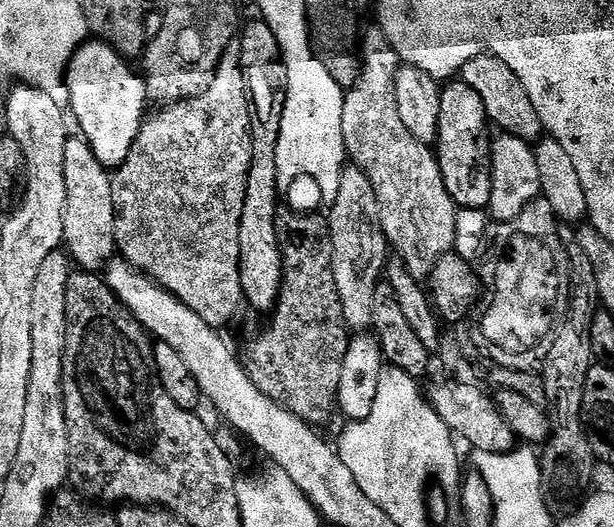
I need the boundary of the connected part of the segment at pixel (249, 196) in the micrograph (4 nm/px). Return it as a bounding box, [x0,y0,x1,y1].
[238,21,286,313]

